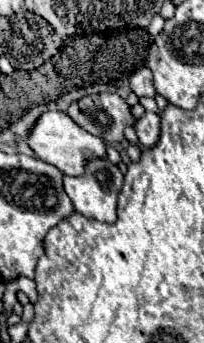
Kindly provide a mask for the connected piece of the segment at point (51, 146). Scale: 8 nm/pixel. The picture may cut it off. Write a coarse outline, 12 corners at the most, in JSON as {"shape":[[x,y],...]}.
{"shape":[[45,112],[29,148],[63,174],[81,176],[85,160],[105,158],[101,138],[65,112]]}

